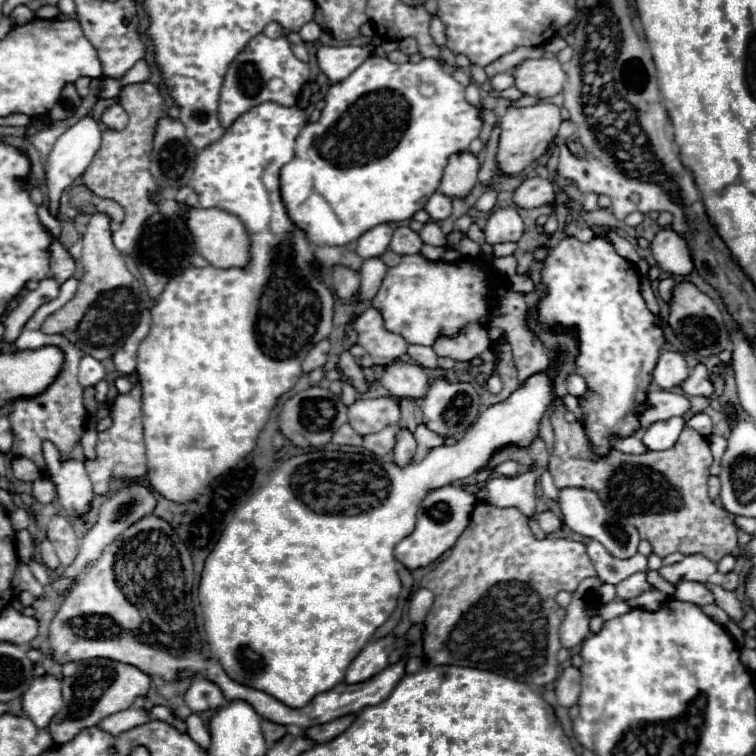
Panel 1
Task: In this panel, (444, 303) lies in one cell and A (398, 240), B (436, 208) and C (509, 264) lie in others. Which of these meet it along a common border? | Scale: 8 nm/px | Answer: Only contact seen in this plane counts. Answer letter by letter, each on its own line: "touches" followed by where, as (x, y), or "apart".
A: touches (409, 253)
B: apart
C: touches (497, 269)

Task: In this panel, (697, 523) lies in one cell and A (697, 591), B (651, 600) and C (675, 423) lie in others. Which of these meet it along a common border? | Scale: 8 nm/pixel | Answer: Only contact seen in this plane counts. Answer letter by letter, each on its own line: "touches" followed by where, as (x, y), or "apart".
A: apart
B: apart
C: touches (670, 446)

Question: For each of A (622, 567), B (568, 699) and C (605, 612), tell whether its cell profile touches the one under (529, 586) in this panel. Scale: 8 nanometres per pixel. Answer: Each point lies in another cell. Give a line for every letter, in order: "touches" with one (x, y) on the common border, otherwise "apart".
A: touches (590, 560)
B: touches (556, 678)
C: apart

